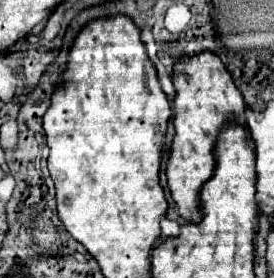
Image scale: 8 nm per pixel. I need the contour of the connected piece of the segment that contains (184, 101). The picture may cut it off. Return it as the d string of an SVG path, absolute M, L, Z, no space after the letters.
M198 52L190 58L182 56L174 64L174 138L168 150L166 176L172 200L180 208L180 216L188 222L200 220L198 192L214 170L214 140L226 120L246 124L244 100L222 60L212 52Z

